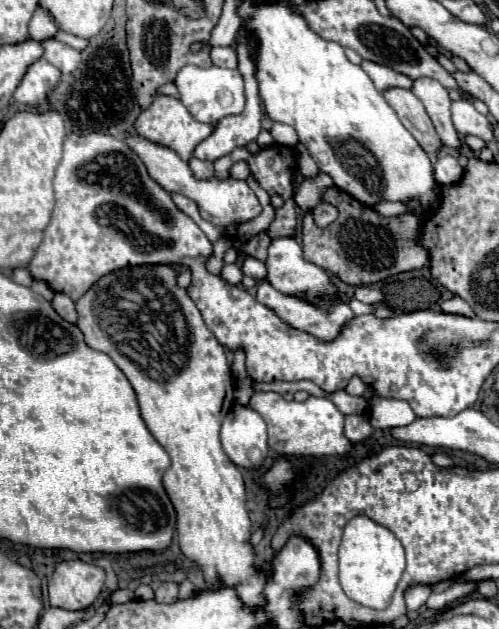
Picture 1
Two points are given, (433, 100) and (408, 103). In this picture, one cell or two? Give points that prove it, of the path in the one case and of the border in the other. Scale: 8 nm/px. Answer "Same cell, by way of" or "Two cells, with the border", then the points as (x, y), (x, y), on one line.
Two cells, with the border (411, 89), (422, 101), (438, 136), (440, 136), (443, 142), (444, 148)

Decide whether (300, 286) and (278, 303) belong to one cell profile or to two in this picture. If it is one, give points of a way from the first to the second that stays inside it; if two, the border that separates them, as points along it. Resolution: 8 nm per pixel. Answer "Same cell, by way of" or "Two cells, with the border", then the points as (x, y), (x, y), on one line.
Two cells, with the border (266, 279), (282, 294), (304, 299), (306, 302), (320, 307), (323, 311), (329, 311), (333, 307), (333, 303), (343, 299)

